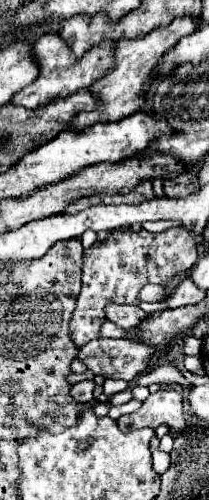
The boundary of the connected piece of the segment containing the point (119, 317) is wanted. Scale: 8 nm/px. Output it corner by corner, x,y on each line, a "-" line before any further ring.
111,303
105,307
105,319
113,321
115,325
119,327
137,327
141,319
145,319
147,313
141,311
139,307
135,305
117,305
117,303

